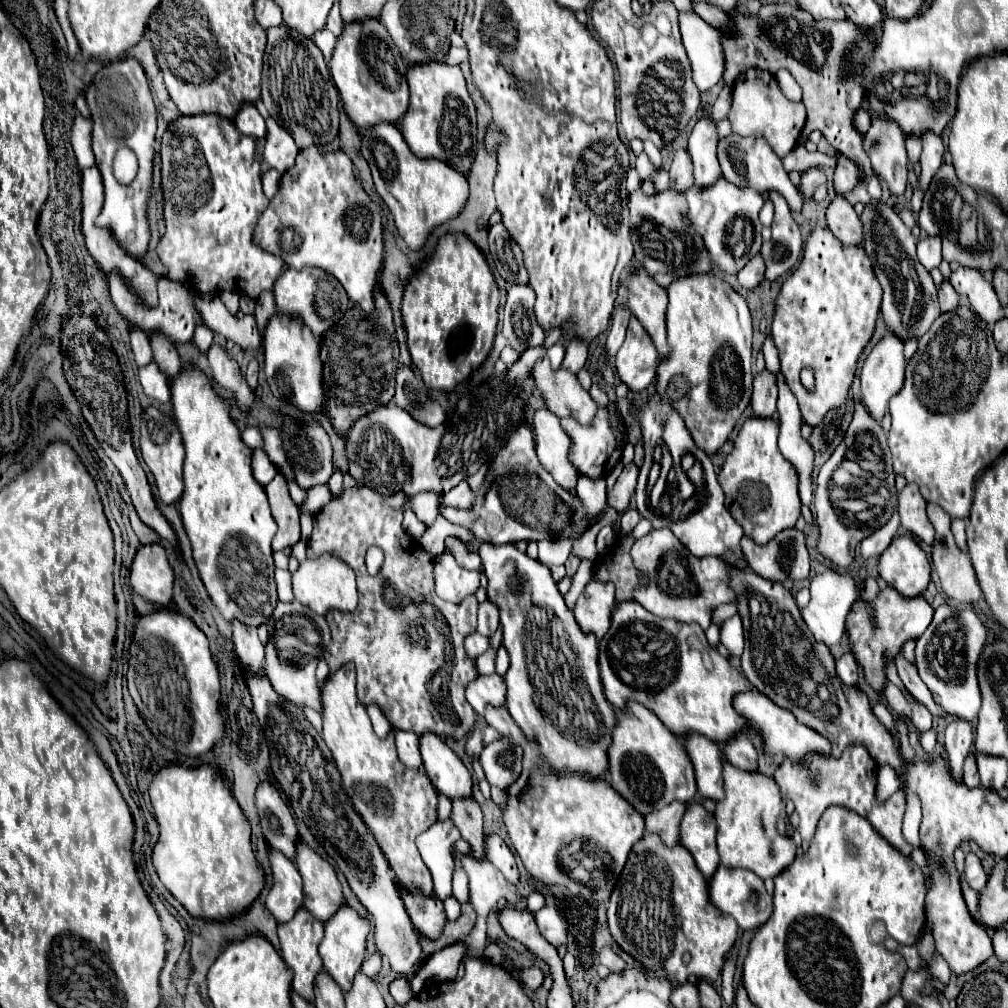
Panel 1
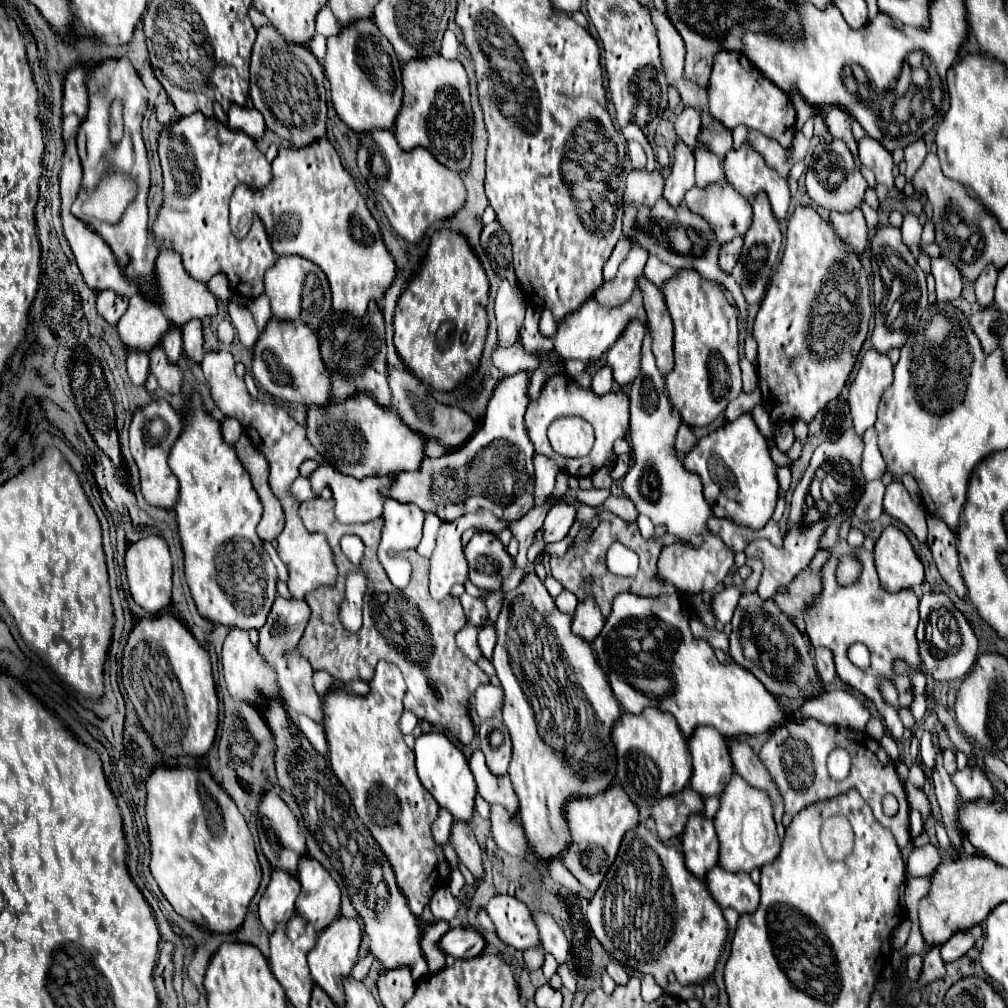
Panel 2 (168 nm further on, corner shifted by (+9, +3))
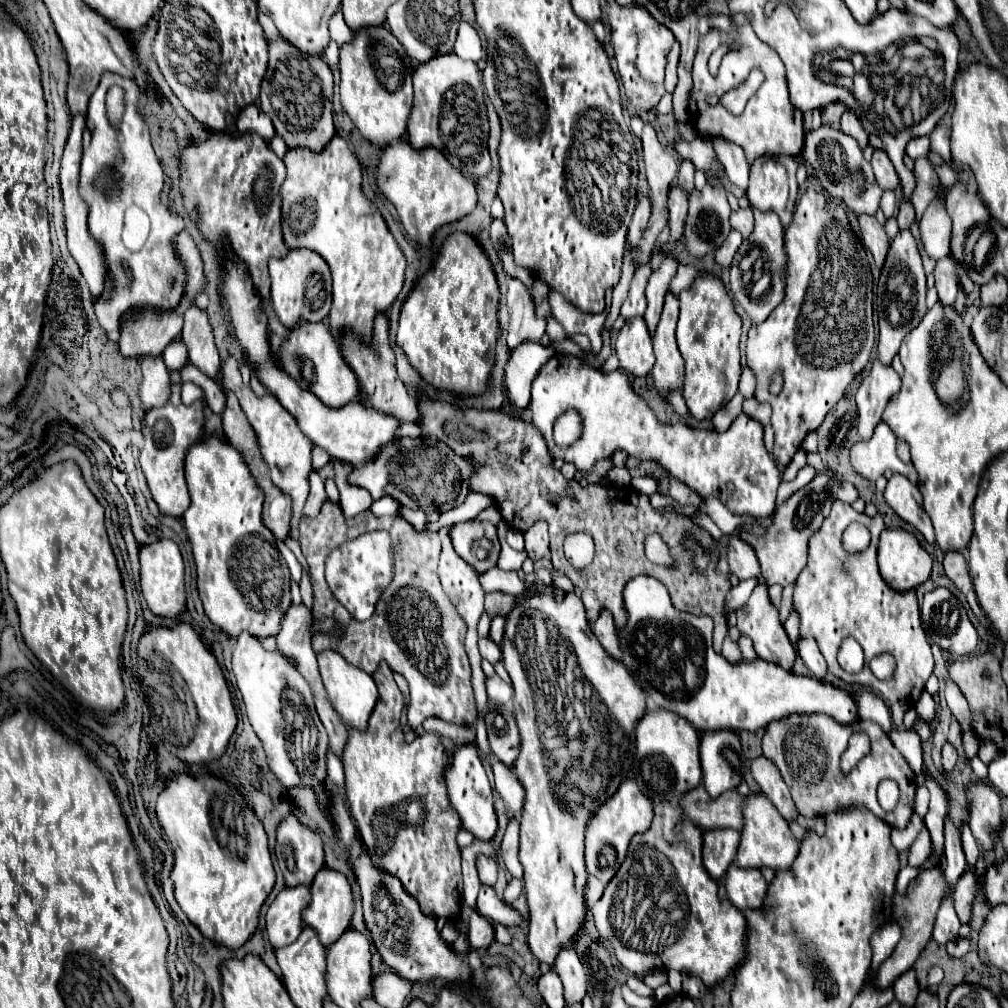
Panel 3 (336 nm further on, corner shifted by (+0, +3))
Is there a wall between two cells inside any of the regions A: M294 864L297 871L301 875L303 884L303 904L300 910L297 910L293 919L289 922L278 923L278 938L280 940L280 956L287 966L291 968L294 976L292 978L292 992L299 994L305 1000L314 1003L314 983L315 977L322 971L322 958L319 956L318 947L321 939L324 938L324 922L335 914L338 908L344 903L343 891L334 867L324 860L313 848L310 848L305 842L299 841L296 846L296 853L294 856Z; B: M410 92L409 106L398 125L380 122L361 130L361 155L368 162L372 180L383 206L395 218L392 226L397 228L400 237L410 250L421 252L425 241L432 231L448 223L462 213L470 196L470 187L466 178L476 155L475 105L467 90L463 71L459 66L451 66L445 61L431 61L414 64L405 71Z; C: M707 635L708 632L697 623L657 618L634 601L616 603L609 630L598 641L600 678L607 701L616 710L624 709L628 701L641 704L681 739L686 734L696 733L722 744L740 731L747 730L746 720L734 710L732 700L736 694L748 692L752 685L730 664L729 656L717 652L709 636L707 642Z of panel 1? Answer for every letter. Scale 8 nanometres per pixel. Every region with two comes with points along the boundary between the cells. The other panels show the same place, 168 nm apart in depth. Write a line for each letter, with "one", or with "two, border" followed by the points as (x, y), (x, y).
A: two, border (302, 907), (313, 916), (323, 923)
B: two, border (398, 125), (404, 141), (418, 157), (433, 157), (444, 161), (465, 175)
C: one

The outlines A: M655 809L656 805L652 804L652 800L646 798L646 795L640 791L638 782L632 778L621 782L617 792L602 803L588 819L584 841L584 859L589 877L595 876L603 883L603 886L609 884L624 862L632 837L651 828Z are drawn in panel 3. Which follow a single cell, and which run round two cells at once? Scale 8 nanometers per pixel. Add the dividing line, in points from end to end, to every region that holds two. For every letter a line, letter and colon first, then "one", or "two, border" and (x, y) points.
A: one

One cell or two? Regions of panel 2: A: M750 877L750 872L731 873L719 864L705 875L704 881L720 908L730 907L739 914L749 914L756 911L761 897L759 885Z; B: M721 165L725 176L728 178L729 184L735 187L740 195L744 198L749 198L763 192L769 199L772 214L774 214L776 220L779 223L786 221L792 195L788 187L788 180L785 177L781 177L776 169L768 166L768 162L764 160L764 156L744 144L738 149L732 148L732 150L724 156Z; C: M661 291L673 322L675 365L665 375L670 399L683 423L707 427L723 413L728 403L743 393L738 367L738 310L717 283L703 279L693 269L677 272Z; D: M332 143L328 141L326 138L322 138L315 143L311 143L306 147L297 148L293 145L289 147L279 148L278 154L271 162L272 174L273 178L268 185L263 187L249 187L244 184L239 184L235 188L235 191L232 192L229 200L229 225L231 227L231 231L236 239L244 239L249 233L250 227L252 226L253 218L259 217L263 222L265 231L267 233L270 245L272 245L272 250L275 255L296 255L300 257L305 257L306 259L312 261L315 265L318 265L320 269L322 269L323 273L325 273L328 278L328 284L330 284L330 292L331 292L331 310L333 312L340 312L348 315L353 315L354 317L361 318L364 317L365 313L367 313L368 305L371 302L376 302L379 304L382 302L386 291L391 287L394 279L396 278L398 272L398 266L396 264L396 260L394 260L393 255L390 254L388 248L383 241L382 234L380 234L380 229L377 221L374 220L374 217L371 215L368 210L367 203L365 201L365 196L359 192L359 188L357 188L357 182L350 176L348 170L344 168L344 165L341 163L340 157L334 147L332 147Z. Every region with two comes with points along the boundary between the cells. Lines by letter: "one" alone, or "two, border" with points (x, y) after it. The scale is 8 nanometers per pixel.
A: one
B: one
C: one
D: one

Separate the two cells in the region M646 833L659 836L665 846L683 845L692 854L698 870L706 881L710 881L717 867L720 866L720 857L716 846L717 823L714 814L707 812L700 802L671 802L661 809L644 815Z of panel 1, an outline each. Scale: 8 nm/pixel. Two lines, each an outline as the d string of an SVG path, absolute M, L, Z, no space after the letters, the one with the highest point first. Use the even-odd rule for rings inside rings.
M674 801L657 811L644 815L646 833L659 836L667 847L680 844L680 822L683 819L686 808L686 803Z
M700 802L687 803L686 812L680 822L679 842L692 854L706 881L710 881L720 866L716 832L714 814L707 812Z

